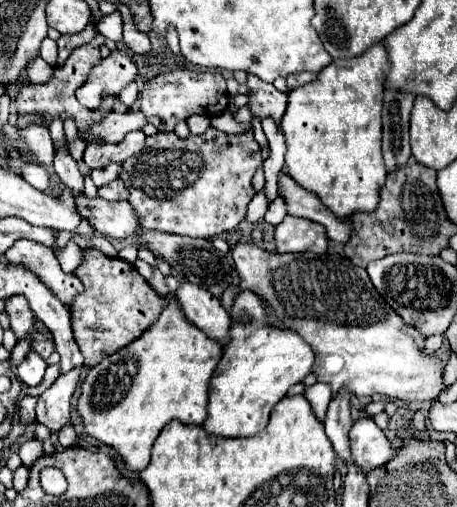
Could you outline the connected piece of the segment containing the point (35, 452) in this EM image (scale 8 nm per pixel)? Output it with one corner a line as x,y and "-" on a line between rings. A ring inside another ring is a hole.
37,439
23,443
21,449
19,449
19,457
21,457
25,467
31,467
41,455
43,455
43,443
37,441

